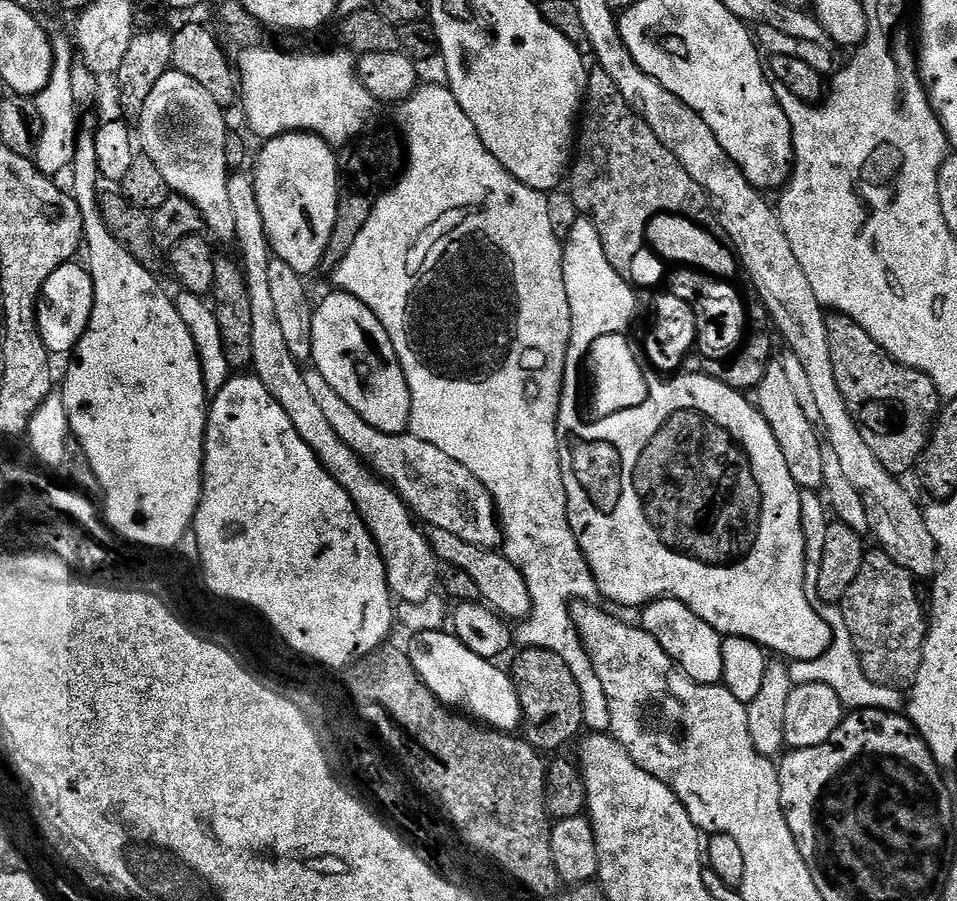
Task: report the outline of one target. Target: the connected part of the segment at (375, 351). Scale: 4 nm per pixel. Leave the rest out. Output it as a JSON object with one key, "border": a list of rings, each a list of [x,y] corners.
{"border":[[[332,290],[324,301],[315,305],[312,317],[314,318],[314,334],[312,335],[311,363],[320,371],[322,378],[334,386],[337,394],[349,404],[353,410],[358,410],[374,430],[382,430],[386,434],[408,432],[410,422],[410,386],[406,382],[406,374],[398,362],[398,354],[394,350],[394,342],[390,342],[390,334],[386,334],[386,326],[378,322],[374,310],[349,292]]]}

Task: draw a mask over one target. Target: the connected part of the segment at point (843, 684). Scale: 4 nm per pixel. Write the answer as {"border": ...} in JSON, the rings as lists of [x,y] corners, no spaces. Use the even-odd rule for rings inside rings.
{"border":[[[821,603],[818,611],[820,617],[830,626],[832,644],[826,650],[826,654],[822,654],[822,658],[817,660],[797,660],[791,665],[790,671],[793,685],[821,683],[825,686],[830,686],[830,689],[834,690],[834,693],[844,704],[845,709],[848,710],[873,708],[883,712],[900,712],[906,704],[905,693],[901,689],[887,688],[878,682],[870,682],[870,678],[866,678],[866,674],[862,670],[862,662],[858,658],[856,647],[850,638],[850,630],[844,621],[843,607]]]}

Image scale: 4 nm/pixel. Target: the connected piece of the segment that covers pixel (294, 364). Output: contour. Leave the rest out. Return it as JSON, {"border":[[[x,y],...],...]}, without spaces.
{"border":[[[233,171],[229,175],[226,191],[230,193],[230,210],[234,213],[234,242],[236,246],[240,246],[240,252],[244,255],[242,267],[250,290],[250,327],[254,345],[251,371],[264,383],[264,391],[270,397],[271,403],[273,400],[284,411],[295,439],[297,436],[312,451],[309,453],[319,462],[321,469],[328,472],[330,478],[334,478],[334,482],[338,482],[338,486],[346,490],[346,494],[350,494],[366,530],[370,530],[378,546],[380,557],[386,566],[388,589],[392,591],[393,597],[400,604],[426,602],[426,598],[437,591],[438,581],[442,576],[441,565],[427,535],[406,501],[392,489],[391,484],[381,482],[365,467],[354,450],[350,450],[350,446],[346,446],[346,442],[338,438],[334,426],[330,426],[323,411],[317,406],[314,394],[310,394],[310,389],[306,387],[301,361],[290,354],[274,310],[268,277],[270,262],[274,257],[272,248],[268,245],[266,226],[262,222],[262,210],[258,210],[258,194],[252,185],[251,175],[247,171]]]}

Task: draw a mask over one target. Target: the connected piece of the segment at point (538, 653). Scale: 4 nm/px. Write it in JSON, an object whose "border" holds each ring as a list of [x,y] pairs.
{"border":[[[531,646],[525,647],[523,651],[510,667],[510,675],[520,699],[523,727],[528,727],[526,739],[541,754],[556,752],[566,747],[572,739],[575,741],[584,728],[582,690],[578,690],[578,682],[574,674],[570,674],[570,666],[566,666],[558,654]]]}

